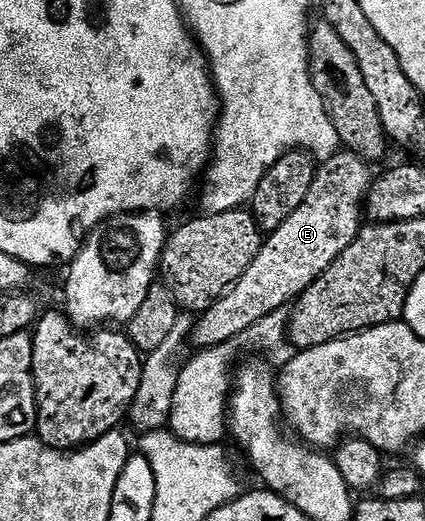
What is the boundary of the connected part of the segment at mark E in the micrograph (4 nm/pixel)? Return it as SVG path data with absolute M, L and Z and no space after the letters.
M340 150L328 160L322 161L316 167L313 186L309 186L305 202L301 202L301 206L297 206L290 218L281 222L281 226L277 226L277 230L264 239L257 258L253 258L253 266L249 266L245 274L241 274L239 281L223 297L213 302L208 312L202 313L194 321L190 343L196 344L194 347L200 350L238 341L239 335L261 322L261 318L273 314L273 310L288 307L298 300L299 295L309 286L313 286L313 282L317 282L317 278L321 278L321 274L325 274L325 270L329 270L333 262L337 262L340 254L349 250L351 243L358 238L360 228L364 227L364 204L373 179L371 168L372 165L368 161L346 150Z

